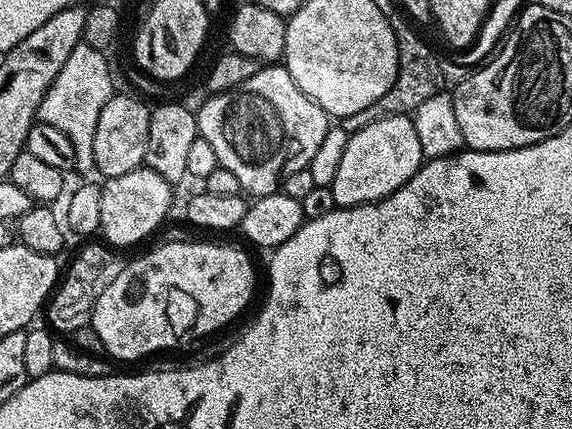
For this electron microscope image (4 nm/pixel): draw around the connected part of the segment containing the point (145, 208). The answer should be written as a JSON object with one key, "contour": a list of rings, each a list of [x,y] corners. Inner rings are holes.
{"contour":[[[145,164],[124,176],[107,178],[101,183],[100,196],[100,234],[111,247],[134,246],[142,242],[162,221],[174,202],[175,187],[160,172],[152,172]]]}

